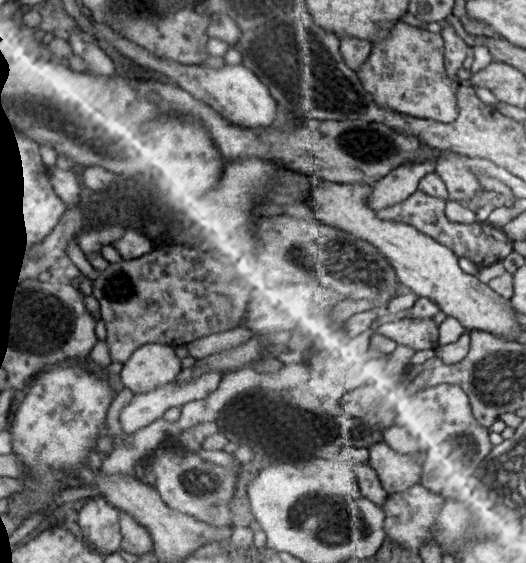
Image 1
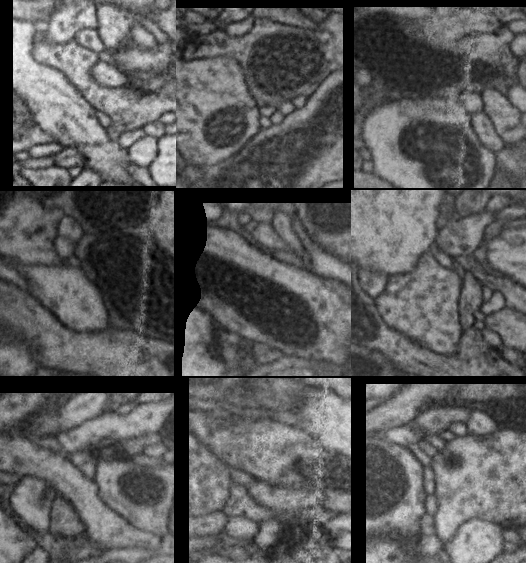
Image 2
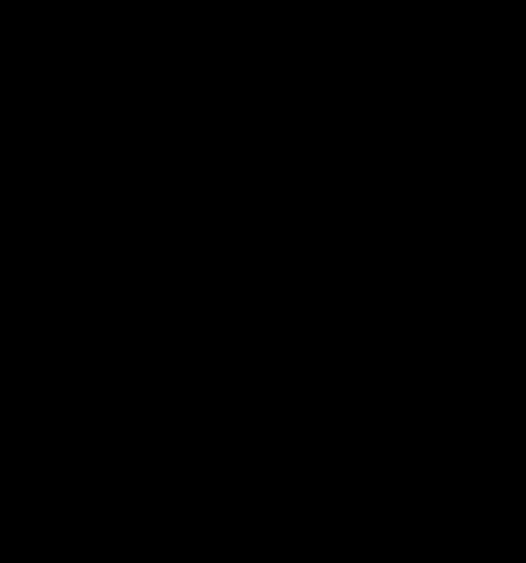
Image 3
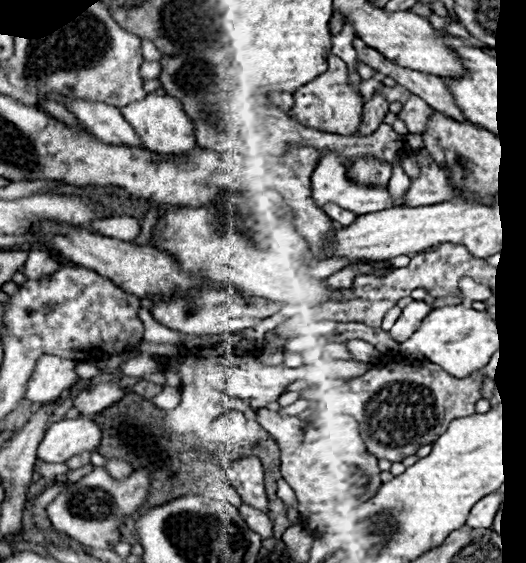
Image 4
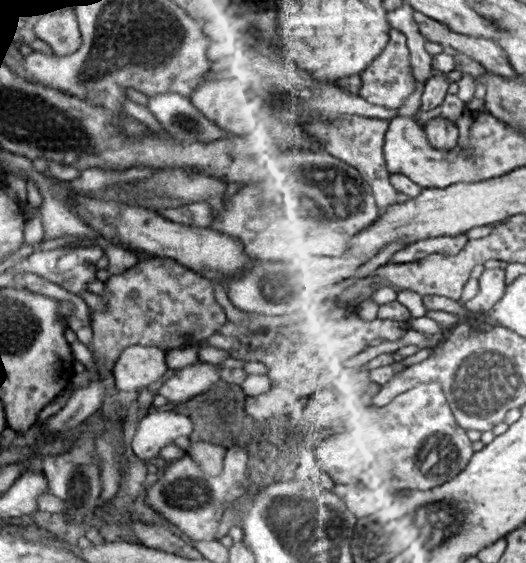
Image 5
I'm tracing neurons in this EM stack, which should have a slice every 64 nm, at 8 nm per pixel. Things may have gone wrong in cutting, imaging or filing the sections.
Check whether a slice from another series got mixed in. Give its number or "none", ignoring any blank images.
none

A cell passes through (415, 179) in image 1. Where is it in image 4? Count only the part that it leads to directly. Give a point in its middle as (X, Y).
(331, 184)

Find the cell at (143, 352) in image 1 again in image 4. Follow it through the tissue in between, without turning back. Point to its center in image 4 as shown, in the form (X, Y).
(54, 376)

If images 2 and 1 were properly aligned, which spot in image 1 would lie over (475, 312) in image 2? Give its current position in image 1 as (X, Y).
(462, 72)

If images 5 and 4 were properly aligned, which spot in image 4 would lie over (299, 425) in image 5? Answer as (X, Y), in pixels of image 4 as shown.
(210, 444)

